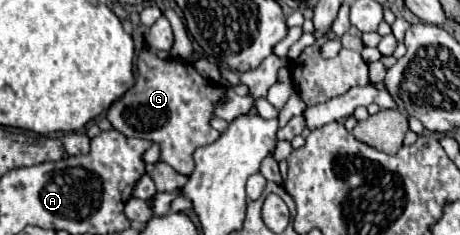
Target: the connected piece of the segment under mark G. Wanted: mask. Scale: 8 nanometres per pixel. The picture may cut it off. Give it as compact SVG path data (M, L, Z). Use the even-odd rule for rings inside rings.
M147 47L137 55L135 81L135 87L117 99L105 117L125 137L157 143L161 147L159 159L163 163L183 175L191 175L195 167L193 151L219 137L219 131L211 127L211 119L215 117L215 105L223 101L223 87L201 77L193 65L177 59L163 61L147 51Z

